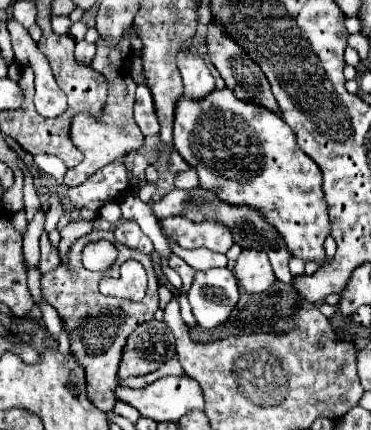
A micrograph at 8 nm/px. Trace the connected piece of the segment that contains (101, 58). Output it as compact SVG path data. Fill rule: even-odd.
M122 36L118 40L118 44L114 44L114 46L110 46L102 38L98 38L98 42L96 42L96 56L92 58L90 68L94 68L96 72L100 72L106 78L106 82L108 82L108 100L102 108L100 118L94 118L92 114L76 114L72 118L70 140L84 154L84 160L76 168L66 172L66 176L64 176L66 186L80 186L96 170L100 170L106 164L114 162L118 156L122 156L126 152L132 152L132 150L138 150L142 146L144 134L140 132L140 128L134 120L134 114L132 114L136 84L130 76L130 52L132 52L132 46L130 46L130 40L126 36Z

